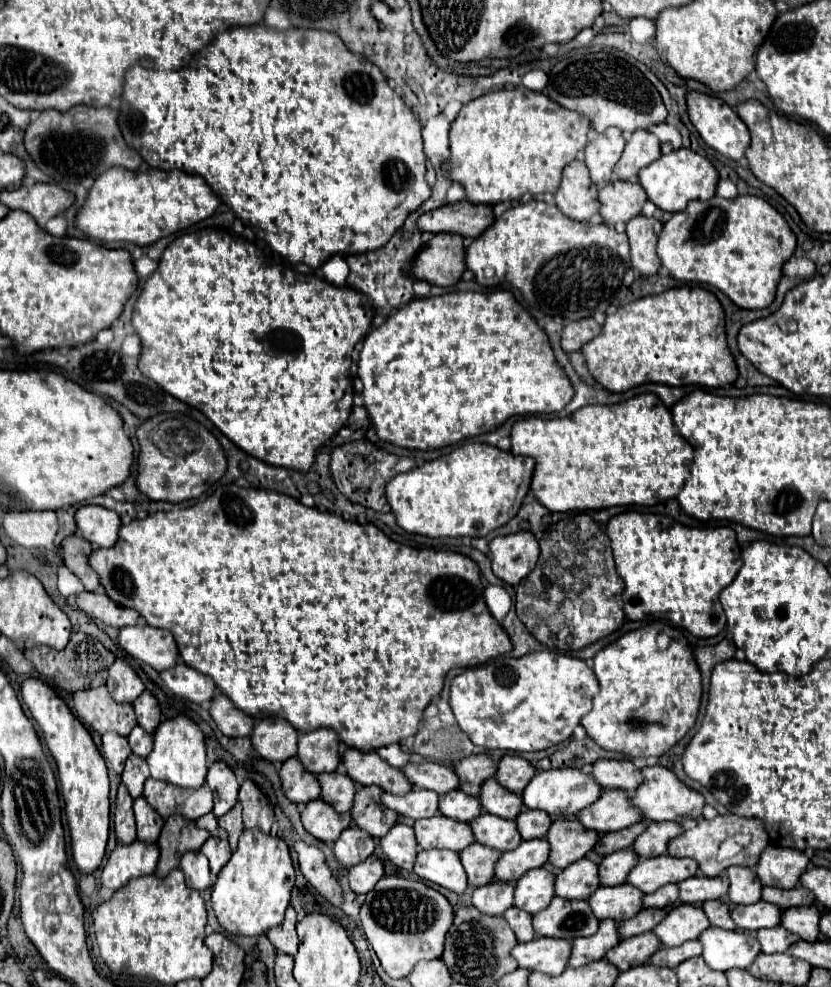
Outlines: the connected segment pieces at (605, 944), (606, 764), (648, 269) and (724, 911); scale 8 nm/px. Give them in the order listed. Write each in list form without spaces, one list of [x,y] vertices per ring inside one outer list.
[[[603,920],[603,922],[599,922],[599,930],[593,936],[587,936],[583,940],[573,940],[569,966],[579,968],[589,962],[601,960],[607,954],[607,950],[611,950],[611,946],[619,944],[615,924],[617,922],[613,922],[613,920]]]
[[[597,760],[591,766],[591,776],[601,788],[619,788],[625,792],[633,792],[643,782],[641,770],[629,760]]]
[[[635,216],[627,222],[627,236],[631,248],[631,264],[641,276],[653,276],[659,270],[659,258],[655,256],[655,244],[663,224],[655,218]]]
[[[709,900],[709,902],[703,902],[701,908],[707,914],[711,926],[719,926],[723,930],[735,930],[735,924],[733,924],[733,920],[729,916],[729,906],[725,902],[721,902],[721,900],[711,902]]]

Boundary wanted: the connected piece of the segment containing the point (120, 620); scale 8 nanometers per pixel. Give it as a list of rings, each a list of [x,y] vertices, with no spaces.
[[[81,592],[77,594],[77,606],[87,612],[89,616],[105,622],[107,626],[113,628],[123,628],[123,626],[133,626],[137,624],[139,612],[123,608],[109,600],[105,594],[95,594],[95,592]]]

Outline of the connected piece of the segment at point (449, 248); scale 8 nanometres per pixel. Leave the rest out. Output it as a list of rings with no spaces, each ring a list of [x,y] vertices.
[[[435,234],[419,250],[413,276],[435,286],[455,286],[465,270],[465,246],[457,234]]]

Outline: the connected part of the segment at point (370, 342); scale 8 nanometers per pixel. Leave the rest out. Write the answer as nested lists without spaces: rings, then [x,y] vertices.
[[[509,290],[415,298],[365,336],[357,366],[357,376],[363,382],[363,406],[377,436],[409,450],[437,450],[459,444],[465,438],[499,428],[511,416],[559,412],[573,398],[571,382],[557,366],[547,334]]]

